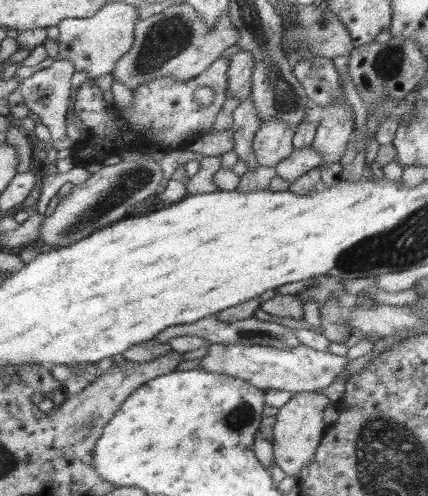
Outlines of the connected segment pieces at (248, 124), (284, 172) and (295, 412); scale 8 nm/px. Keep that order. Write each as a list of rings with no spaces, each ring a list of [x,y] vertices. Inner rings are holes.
[[[250,96],[241,100],[233,112],[231,126],[234,139],[233,150],[240,160],[248,164],[248,169],[252,170],[259,164],[253,146],[254,135],[258,132],[261,123],[261,118]]]
[[[313,147],[294,149],[290,156],[283,158],[276,166],[275,171],[280,178],[293,182],[296,177],[318,167],[321,164],[322,155]]]
[[[324,391],[293,393],[293,397],[277,412],[271,440],[274,462],[286,473],[286,476],[297,478],[302,467],[313,458],[328,424],[324,423],[323,410],[332,403]]]

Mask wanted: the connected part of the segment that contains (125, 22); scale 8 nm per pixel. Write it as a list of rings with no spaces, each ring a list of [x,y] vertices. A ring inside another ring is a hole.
[[[112,1],[102,6],[102,9],[90,18],[64,18],[57,24],[57,57],[60,60],[69,60],[76,71],[86,71],[87,80],[96,80],[102,74],[110,74],[118,59],[132,48],[138,21],[139,16],[134,6]]]

